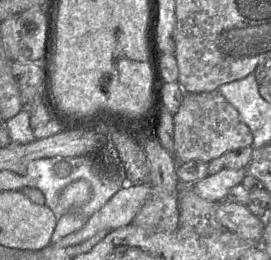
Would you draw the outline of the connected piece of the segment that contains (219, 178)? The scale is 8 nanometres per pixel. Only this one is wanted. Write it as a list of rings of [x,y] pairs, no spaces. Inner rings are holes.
[[[247,167],[242,169],[223,169],[208,176],[192,186],[193,191],[210,202],[223,201],[229,190],[241,184],[247,175]]]

